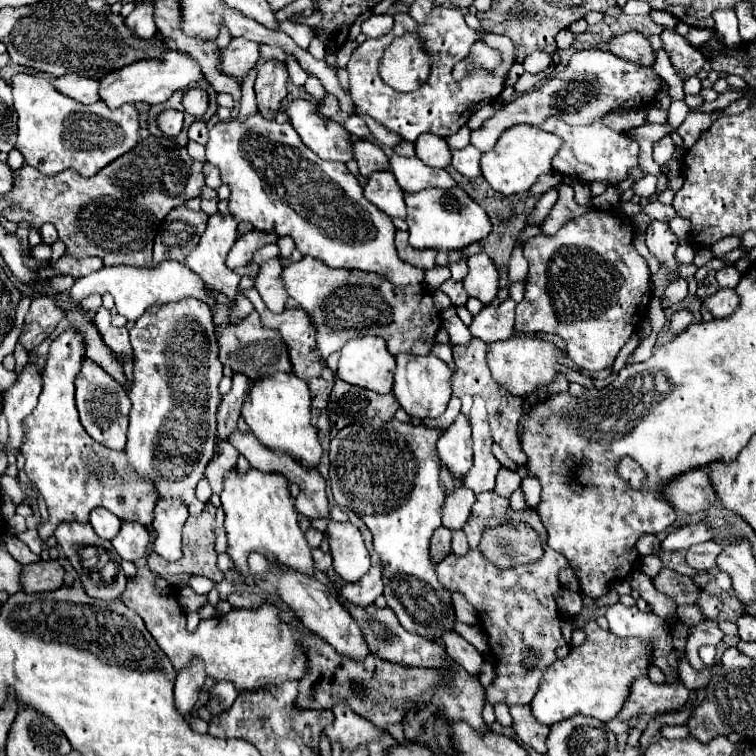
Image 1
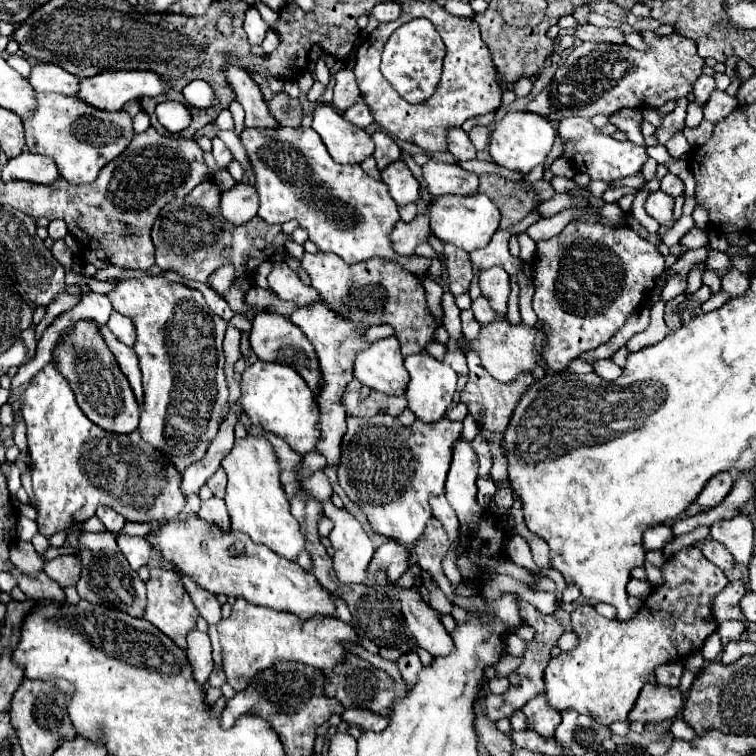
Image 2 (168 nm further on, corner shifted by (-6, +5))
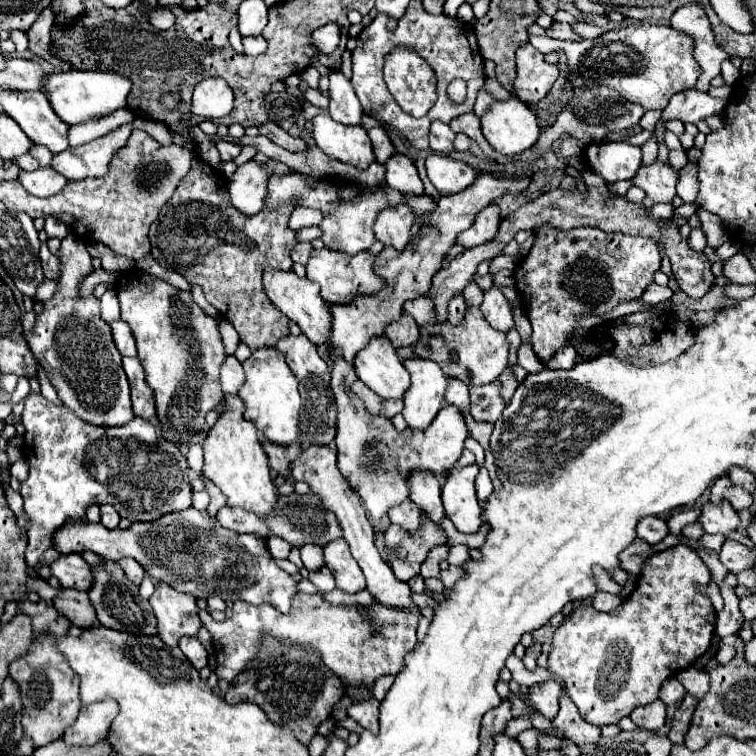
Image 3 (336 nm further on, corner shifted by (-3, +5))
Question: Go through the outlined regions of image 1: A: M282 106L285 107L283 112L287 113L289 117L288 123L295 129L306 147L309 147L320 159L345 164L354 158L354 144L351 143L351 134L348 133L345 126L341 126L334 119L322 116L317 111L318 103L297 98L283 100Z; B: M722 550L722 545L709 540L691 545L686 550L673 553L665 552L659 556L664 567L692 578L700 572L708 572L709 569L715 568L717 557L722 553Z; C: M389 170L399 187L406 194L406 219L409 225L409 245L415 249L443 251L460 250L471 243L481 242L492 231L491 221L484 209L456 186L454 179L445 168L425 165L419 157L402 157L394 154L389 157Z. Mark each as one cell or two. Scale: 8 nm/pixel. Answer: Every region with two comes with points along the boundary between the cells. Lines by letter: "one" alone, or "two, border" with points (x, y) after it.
A: one
B: two, border (686, 550), (685, 563), (699, 572)
C: two, border (455, 186), (448, 188), (434, 186), (406, 194)

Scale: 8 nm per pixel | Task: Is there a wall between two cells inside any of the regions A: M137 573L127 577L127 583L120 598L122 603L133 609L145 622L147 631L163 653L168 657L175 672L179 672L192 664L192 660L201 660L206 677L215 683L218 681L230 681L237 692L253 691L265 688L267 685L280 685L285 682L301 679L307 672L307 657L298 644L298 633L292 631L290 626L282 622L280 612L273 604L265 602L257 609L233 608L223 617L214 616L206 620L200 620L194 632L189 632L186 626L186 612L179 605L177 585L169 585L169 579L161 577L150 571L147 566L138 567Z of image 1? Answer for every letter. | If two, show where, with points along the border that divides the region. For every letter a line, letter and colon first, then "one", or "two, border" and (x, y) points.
A: one

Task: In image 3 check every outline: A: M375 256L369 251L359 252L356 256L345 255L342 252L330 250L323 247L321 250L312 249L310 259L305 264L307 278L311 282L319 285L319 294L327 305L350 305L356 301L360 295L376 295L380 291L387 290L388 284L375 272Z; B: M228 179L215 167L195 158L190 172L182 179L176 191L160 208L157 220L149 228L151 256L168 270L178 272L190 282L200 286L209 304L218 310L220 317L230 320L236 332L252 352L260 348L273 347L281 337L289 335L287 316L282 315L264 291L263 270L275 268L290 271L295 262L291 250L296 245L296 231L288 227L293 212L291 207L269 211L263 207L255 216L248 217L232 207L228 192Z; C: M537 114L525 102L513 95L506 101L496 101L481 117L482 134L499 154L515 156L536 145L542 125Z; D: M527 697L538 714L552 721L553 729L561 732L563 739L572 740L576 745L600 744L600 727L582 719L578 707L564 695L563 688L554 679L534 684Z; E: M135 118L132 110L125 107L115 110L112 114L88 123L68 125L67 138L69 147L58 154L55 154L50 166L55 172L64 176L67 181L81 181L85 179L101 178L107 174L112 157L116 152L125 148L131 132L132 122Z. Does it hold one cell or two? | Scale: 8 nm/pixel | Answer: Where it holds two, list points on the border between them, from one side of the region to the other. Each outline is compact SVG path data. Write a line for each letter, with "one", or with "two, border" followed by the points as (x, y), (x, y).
A: one
B: one
C: one
D: two, border (563, 694), (558, 698), (558, 710), (552, 720)
E: two, border (131, 122), (122, 123), (104, 135), (75, 147), (68, 147)

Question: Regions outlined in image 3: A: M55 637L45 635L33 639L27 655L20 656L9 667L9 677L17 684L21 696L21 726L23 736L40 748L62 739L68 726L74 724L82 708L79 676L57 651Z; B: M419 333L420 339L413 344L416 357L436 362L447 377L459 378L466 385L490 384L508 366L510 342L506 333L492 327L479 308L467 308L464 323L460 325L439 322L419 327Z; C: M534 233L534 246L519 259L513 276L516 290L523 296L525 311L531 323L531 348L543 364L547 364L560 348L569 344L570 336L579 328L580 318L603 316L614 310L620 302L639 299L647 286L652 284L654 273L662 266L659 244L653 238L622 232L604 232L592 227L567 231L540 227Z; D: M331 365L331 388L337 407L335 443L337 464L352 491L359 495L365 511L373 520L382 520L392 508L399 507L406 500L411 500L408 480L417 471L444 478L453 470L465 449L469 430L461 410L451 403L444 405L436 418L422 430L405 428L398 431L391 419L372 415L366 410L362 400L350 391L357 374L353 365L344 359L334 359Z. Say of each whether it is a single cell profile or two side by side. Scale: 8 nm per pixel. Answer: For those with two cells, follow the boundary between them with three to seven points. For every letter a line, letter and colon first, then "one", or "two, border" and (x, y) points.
A: one
B: one
C: one
D: one

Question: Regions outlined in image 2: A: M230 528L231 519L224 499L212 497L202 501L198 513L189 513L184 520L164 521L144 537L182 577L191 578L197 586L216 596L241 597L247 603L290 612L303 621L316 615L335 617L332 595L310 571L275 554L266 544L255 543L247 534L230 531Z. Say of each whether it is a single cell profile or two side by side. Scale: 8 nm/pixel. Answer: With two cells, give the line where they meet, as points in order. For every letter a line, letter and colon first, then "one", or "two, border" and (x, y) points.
A: two, border (198, 513), (207, 522), (211, 522), (229, 531)

